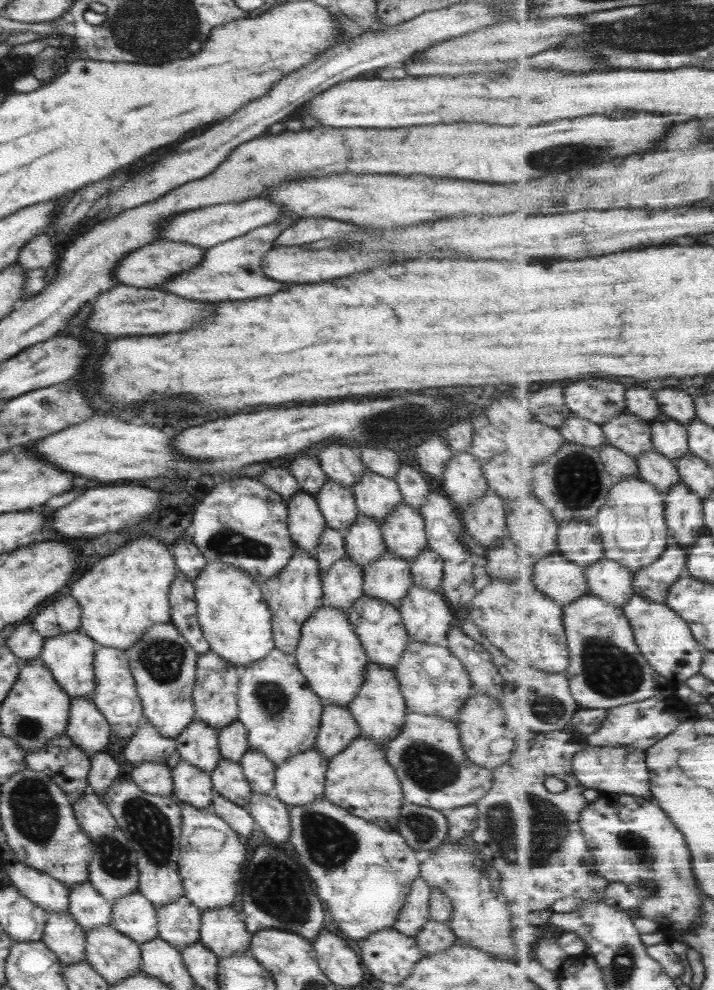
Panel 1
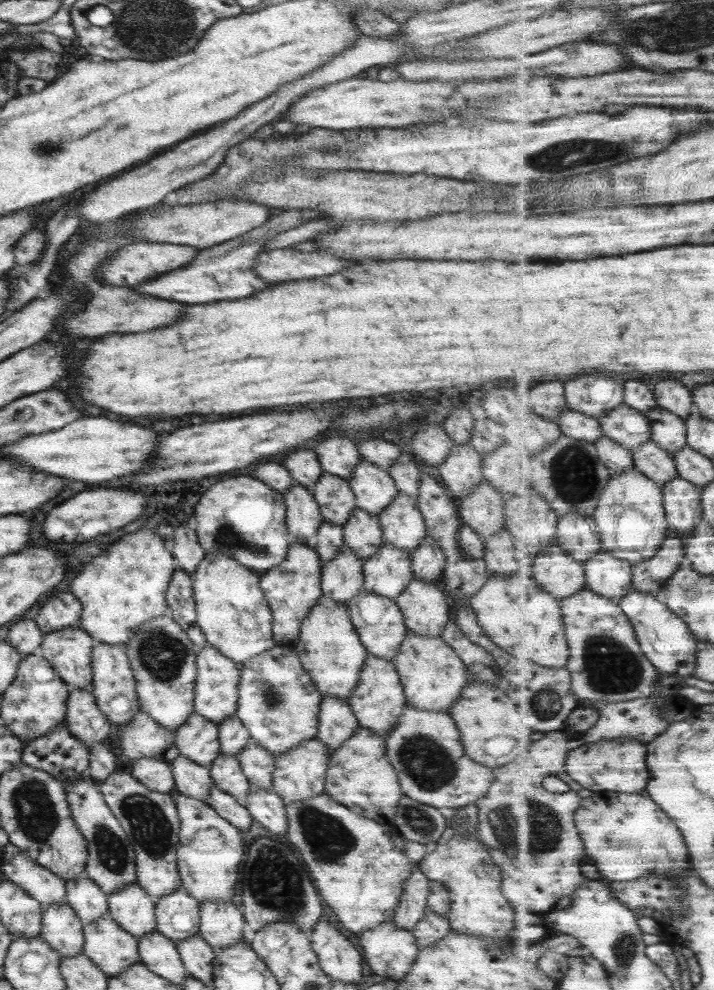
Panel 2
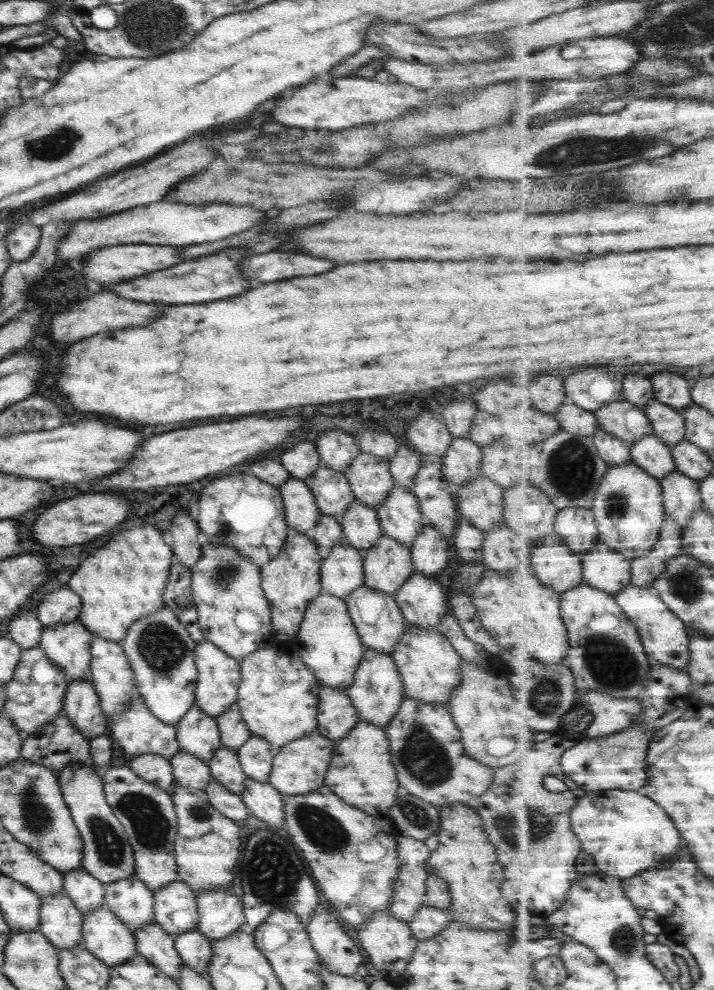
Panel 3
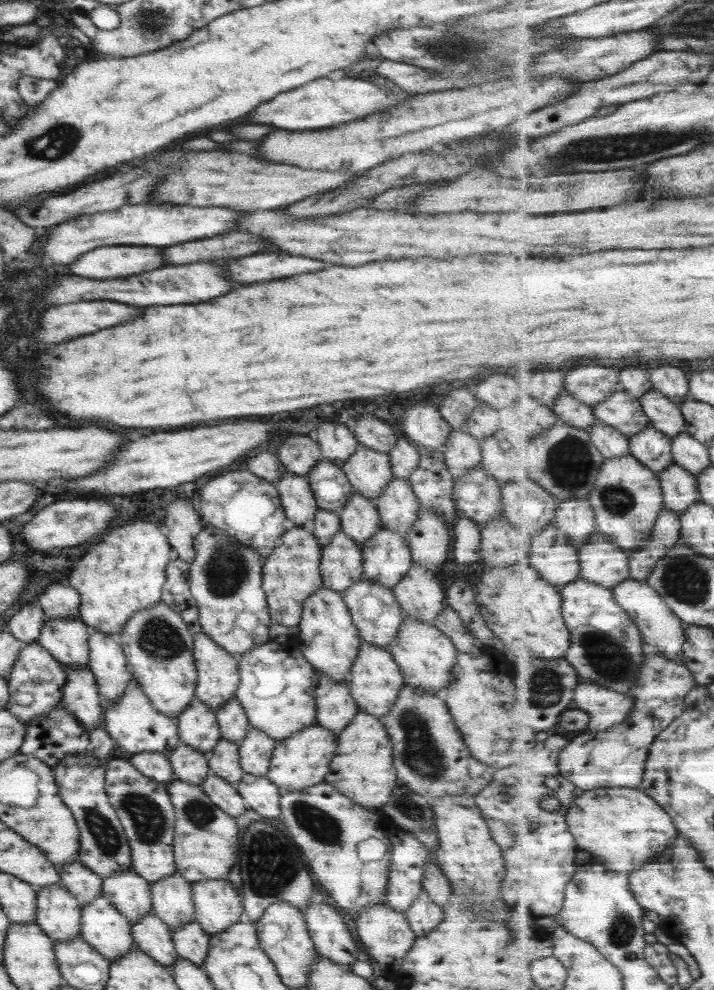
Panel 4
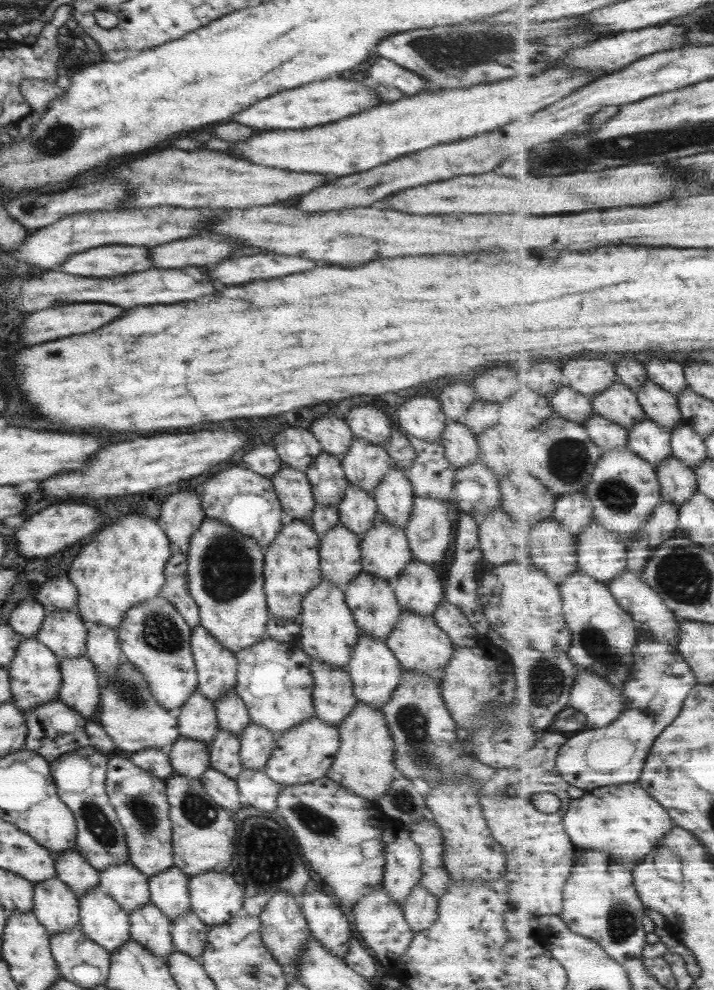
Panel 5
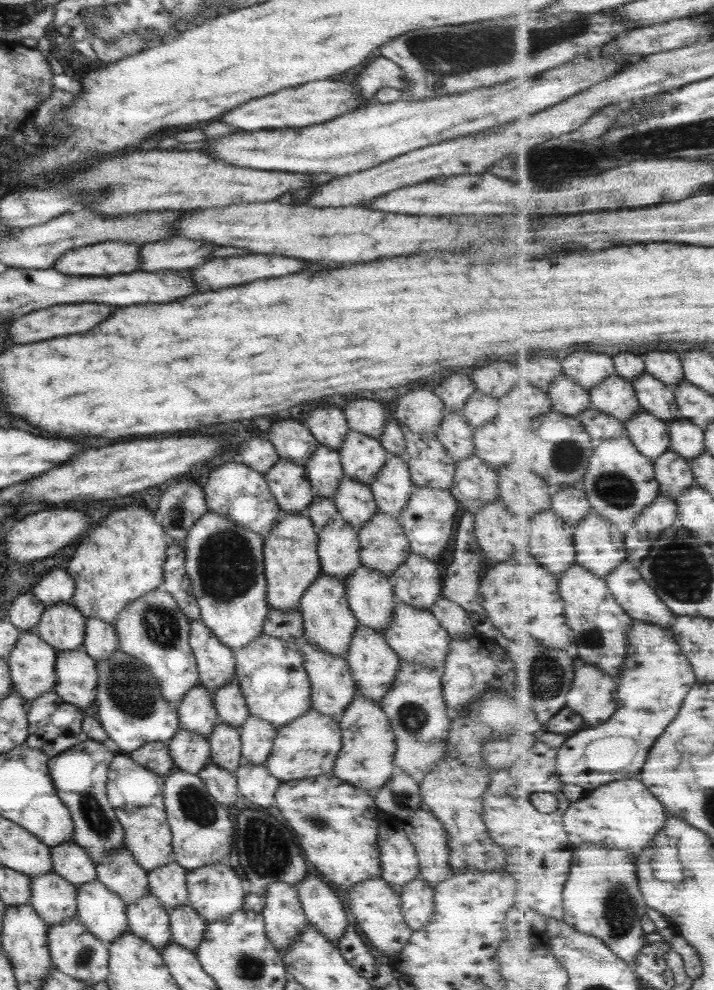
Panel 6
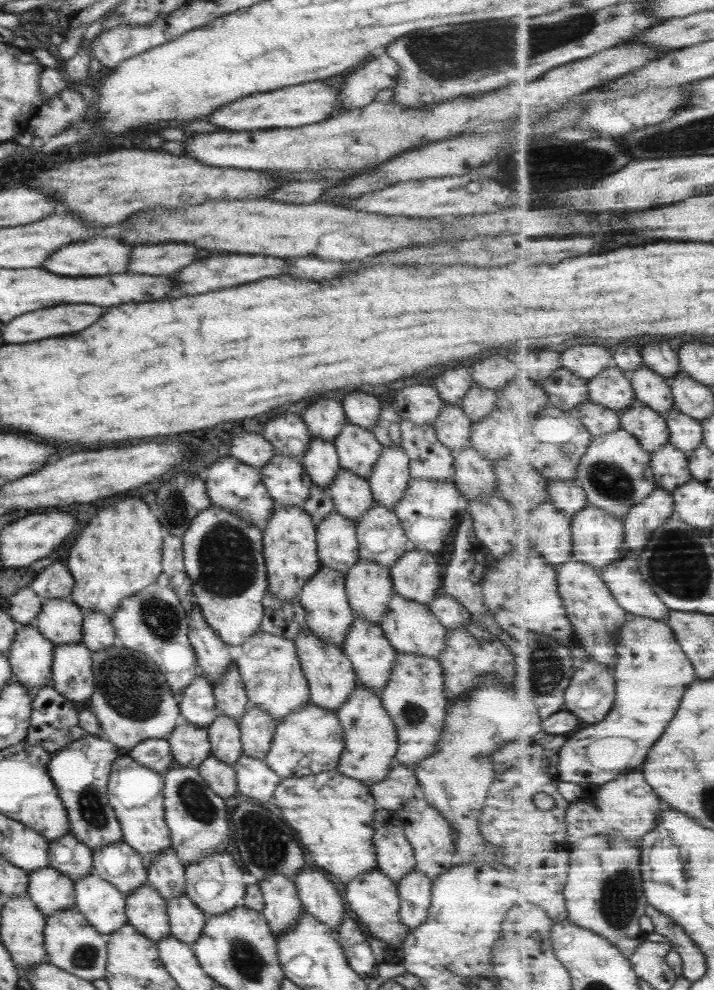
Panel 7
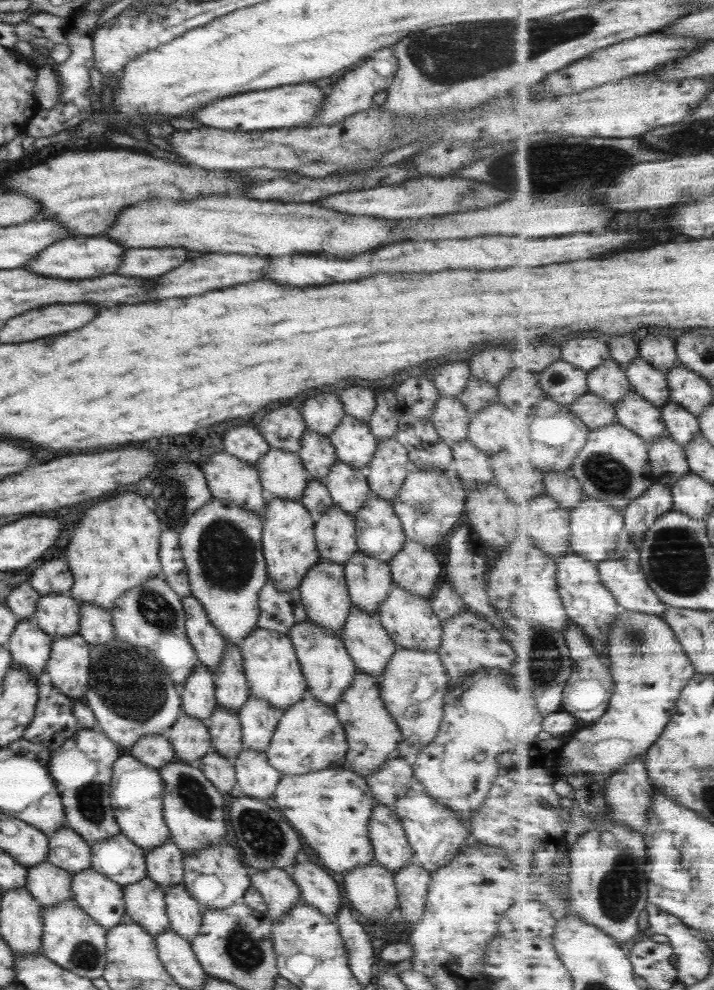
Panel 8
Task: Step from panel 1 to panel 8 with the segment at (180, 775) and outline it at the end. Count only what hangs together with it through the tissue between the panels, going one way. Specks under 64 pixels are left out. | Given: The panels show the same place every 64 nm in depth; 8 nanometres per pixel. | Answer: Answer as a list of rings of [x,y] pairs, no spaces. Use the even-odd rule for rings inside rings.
[[[185,713],[162,735],[170,741],[175,758],[190,764],[212,750],[207,721],[190,718]]]

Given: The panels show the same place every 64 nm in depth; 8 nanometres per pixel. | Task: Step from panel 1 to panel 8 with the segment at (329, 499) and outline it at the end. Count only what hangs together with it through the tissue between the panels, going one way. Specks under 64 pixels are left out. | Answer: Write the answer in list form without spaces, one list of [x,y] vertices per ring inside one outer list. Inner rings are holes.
[[[313,430],[304,433],[297,454],[311,478],[326,478],[337,460],[328,435]]]

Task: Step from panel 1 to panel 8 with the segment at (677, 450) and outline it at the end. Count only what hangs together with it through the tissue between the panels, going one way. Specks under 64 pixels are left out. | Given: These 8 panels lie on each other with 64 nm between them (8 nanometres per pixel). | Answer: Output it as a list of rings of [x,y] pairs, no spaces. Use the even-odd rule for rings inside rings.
[[[640,358],[627,368],[634,392],[643,395],[650,402],[663,407],[672,399],[669,373]]]

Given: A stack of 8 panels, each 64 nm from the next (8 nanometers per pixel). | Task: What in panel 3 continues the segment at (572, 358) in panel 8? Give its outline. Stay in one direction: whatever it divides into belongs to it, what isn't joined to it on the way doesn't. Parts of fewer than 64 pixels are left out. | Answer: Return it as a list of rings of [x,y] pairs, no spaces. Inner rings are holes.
[[[606,368],[582,370],[566,380],[567,397],[578,406],[596,413],[622,399],[623,379],[622,374],[612,374]]]

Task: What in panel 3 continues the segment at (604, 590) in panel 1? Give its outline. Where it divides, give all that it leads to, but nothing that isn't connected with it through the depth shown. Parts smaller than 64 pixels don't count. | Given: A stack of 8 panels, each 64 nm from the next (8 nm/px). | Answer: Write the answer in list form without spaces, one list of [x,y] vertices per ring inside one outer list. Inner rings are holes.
[[[600,542],[583,556],[585,582],[618,595],[633,584],[633,560]]]

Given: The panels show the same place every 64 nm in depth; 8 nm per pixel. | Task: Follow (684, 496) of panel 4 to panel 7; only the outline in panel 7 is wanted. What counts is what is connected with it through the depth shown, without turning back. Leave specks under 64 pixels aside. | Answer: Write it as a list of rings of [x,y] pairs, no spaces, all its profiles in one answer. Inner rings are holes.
[[[671,442],[658,452],[652,453],[652,456],[655,477],[660,487],[675,494],[681,486],[695,478],[691,470],[692,455]]]

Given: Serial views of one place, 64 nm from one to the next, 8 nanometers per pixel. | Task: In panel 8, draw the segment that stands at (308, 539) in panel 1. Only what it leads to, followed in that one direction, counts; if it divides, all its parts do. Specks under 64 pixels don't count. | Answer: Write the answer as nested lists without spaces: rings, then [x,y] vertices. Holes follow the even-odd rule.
[[[269,448],[255,468],[267,500],[299,501],[310,477],[298,454],[277,448]]]

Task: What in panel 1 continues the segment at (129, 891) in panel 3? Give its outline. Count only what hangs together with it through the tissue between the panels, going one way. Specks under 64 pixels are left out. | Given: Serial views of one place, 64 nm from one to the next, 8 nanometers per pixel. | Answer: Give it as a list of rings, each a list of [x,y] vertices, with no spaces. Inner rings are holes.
[[[140,891],[112,902],[109,924],[138,945],[159,937],[156,907]]]

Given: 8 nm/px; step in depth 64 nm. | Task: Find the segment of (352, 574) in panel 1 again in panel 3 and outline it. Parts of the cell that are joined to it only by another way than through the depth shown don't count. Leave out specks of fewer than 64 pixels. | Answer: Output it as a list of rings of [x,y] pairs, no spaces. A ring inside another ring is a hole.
[[[342,535],[323,559],[321,592],[344,600],[364,584],[363,556]]]

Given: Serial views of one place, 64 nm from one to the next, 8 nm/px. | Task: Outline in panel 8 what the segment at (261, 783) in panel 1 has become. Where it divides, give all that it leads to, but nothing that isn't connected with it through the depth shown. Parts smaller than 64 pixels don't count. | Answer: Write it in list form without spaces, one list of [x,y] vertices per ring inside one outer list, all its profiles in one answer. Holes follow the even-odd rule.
[[[250,696],[237,715],[241,722],[243,744],[252,750],[265,752],[283,711],[267,700]]]

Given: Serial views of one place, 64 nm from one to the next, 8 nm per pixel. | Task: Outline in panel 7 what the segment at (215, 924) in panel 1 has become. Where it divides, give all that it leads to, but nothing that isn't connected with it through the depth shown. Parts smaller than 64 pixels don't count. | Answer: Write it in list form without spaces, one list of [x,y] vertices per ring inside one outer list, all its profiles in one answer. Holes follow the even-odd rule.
[[[219,851],[205,856],[198,863],[183,864],[185,868],[185,895],[205,914],[224,913],[245,906],[246,887],[242,882],[246,873],[242,865],[234,860],[230,852]]]

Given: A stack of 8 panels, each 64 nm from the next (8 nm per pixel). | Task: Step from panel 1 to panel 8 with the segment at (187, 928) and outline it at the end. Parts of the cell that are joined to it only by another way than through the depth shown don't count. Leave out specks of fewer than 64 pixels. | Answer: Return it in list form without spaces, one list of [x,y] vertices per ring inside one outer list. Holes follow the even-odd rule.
[[[170,840],[160,845],[160,847],[156,847],[156,849],[152,849],[145,856],[146,874],[148,878],[152,879],[164,891],[173,885],[184,884],[183,857],[183,852]]]

